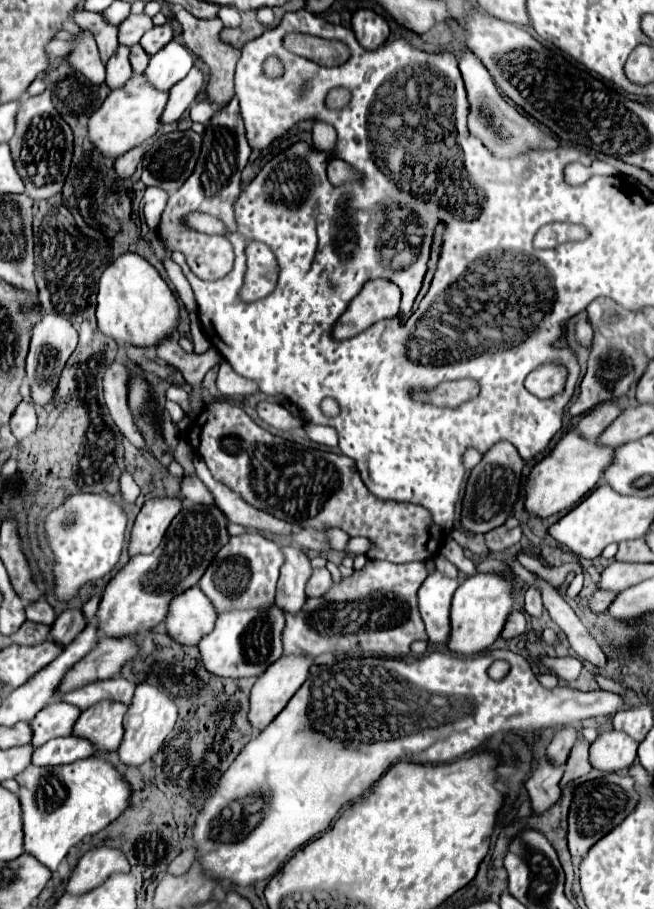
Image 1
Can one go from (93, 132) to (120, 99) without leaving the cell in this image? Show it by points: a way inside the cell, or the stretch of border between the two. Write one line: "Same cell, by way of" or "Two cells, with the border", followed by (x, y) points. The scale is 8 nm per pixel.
Same cell, by way of (100, 130)

